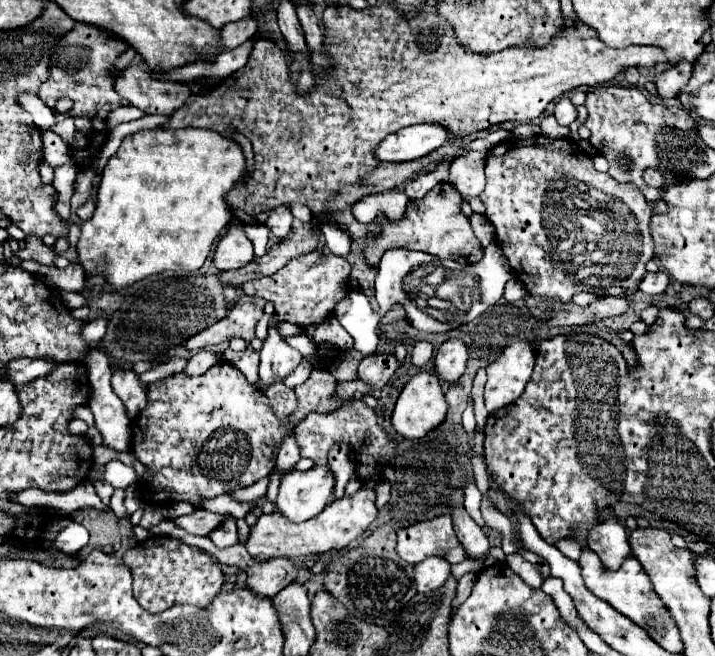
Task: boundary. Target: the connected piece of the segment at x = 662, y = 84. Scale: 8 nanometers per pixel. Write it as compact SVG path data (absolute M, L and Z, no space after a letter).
M680 62L676 66L672 66L670 70L664 70L658 78L656 78L656 90L660 94L660 98L676 98L680 94L680 90L688 84L692 76L692 62Z

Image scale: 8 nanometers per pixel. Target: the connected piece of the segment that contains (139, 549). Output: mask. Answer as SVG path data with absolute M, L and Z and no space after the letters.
M156 536L136 544L124 554L124 564L130 568L134 578L134 598L150 614L164 612L174 604L208 608L224 584L222 570L206 552L166 536Z

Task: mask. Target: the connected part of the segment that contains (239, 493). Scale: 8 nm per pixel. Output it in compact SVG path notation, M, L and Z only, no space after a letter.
M268 478L258 480L256 484L252 484L252 486L248 486L248 488L234 490L234 492L232 492L232 498L234 498L234 500L240 500L240 502L252 502L252 500L264 496L264 494L266 494L266 488L268 488Z

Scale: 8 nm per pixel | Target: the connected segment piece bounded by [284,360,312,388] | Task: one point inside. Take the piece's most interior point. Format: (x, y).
(301, 373)

